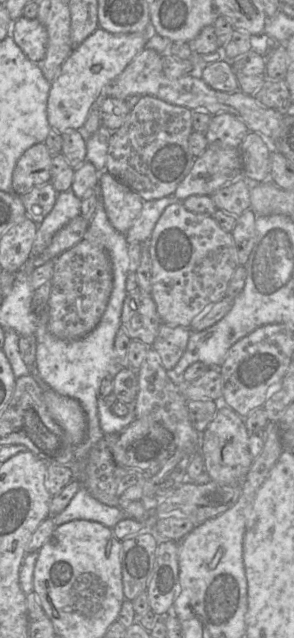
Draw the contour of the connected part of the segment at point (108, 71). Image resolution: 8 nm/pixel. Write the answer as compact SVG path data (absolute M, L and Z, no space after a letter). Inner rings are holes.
M98 27L79 46L73 47L50 86L47 103L50 127L60 134L81 130L104 87L123 72L145 48L148 39L149 27L146 32L135 33L110 33Z

